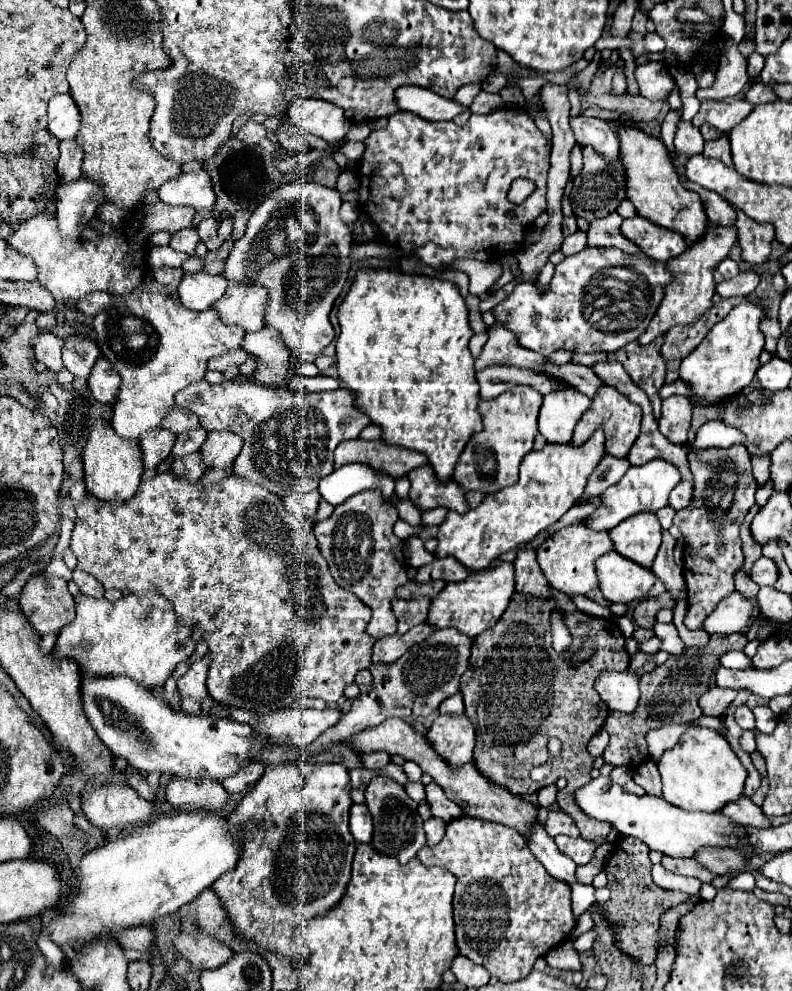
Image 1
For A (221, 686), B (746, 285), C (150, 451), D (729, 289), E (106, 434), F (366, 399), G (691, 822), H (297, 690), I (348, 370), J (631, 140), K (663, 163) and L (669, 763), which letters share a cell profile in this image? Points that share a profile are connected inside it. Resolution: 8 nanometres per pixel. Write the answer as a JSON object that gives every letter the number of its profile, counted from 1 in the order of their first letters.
{"A":1,"B":2,"C":3,"D":2,"E":4,"F":5,"G":6,"H":1,"I":5,"J":7,"K":7,"L":8}

